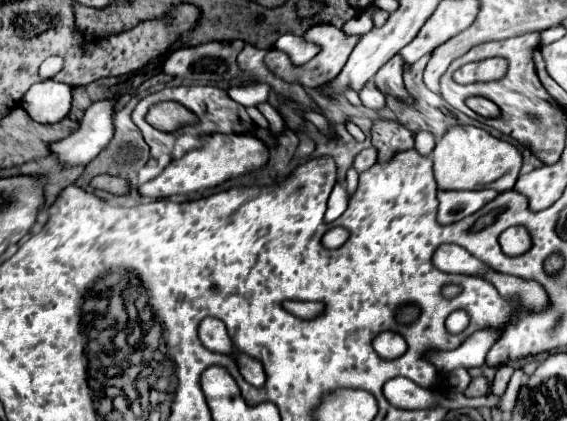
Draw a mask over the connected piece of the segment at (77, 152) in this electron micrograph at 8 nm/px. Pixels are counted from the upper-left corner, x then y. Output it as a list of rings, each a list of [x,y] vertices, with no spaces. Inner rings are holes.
[[[101,100],[85,110],[77,132],[65,140],[49,144],[49,152],[63,166],[85,166],[111,142],[115,136],[115,108],[117,100]]]

